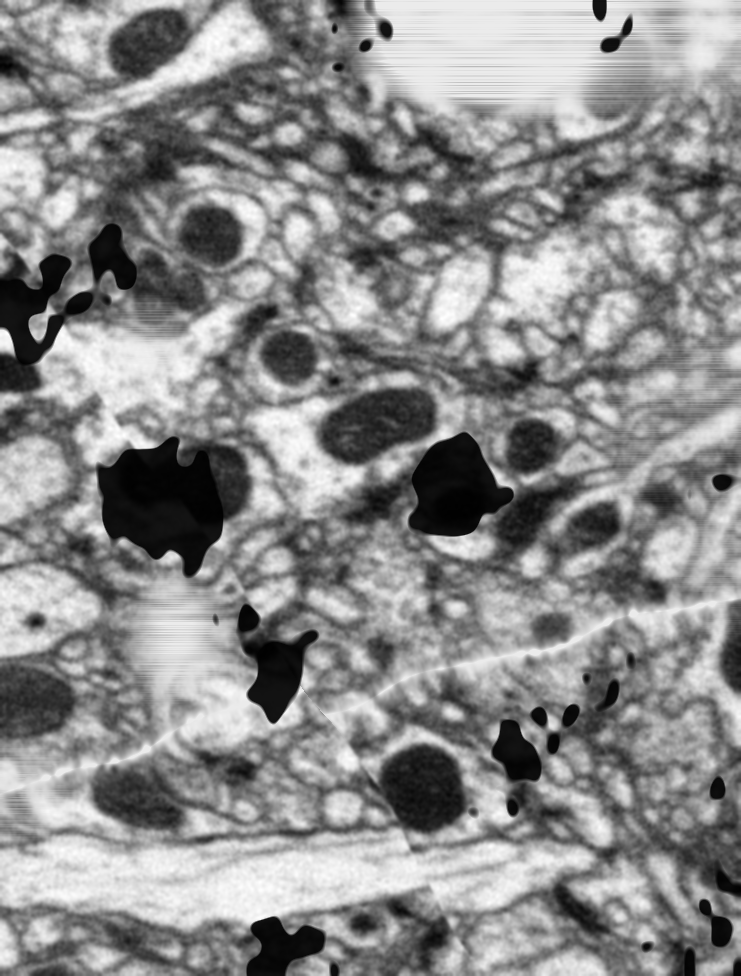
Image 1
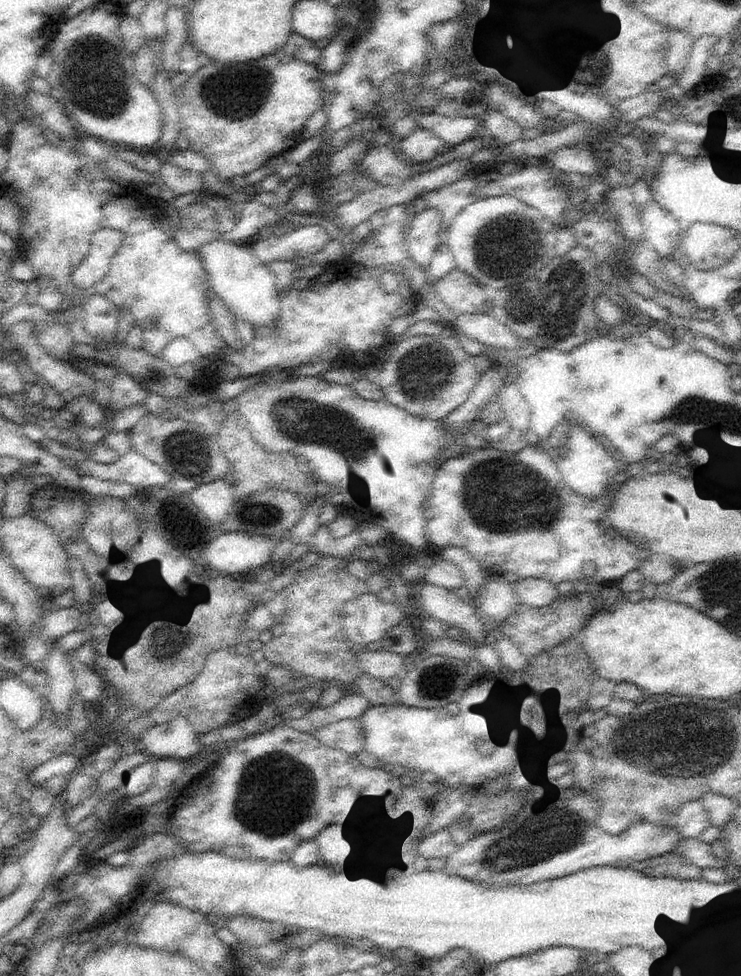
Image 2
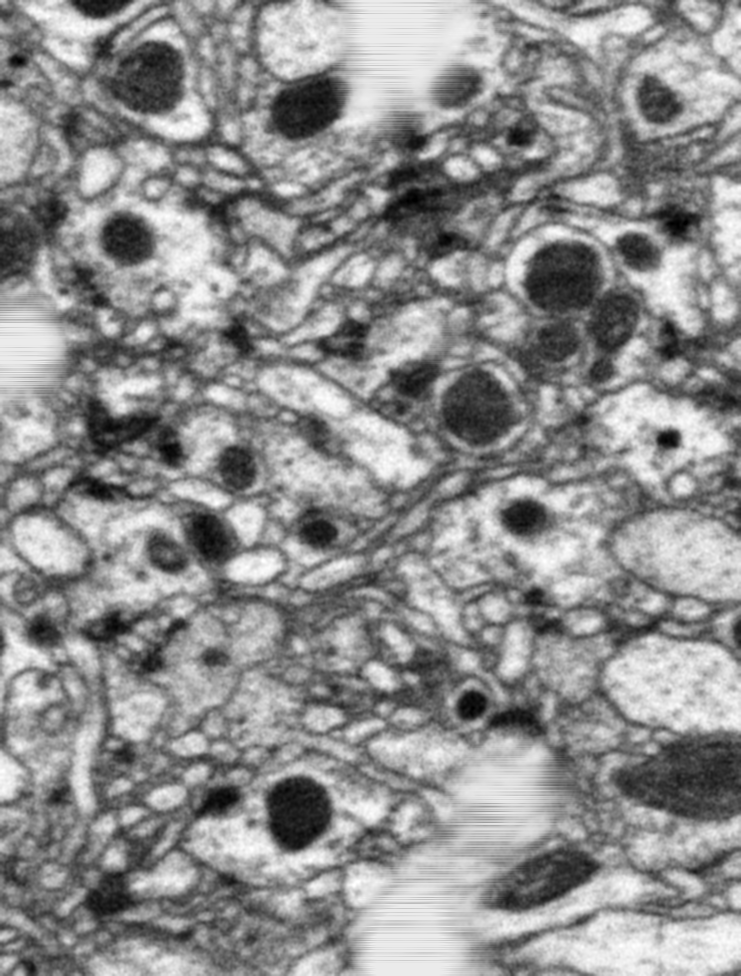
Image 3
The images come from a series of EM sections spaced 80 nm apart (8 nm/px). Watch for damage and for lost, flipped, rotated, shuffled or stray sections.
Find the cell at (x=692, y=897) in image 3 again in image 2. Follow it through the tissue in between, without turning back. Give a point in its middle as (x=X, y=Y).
(x=696, y=851)

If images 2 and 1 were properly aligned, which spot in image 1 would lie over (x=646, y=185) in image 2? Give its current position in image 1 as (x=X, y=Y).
(x=69, y=171)

